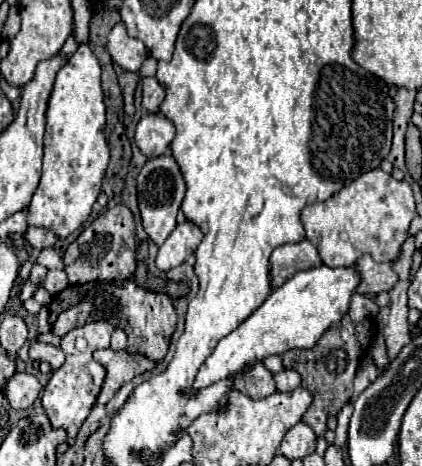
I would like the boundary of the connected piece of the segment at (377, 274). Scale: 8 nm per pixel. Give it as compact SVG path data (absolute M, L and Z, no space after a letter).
M362 256L354 262L354 268L356 272L360 272L360 284L356 286L356 292L364 296L388 292L398 282L398 274L392 270L392 264L376 262L372 260L372 256Z

